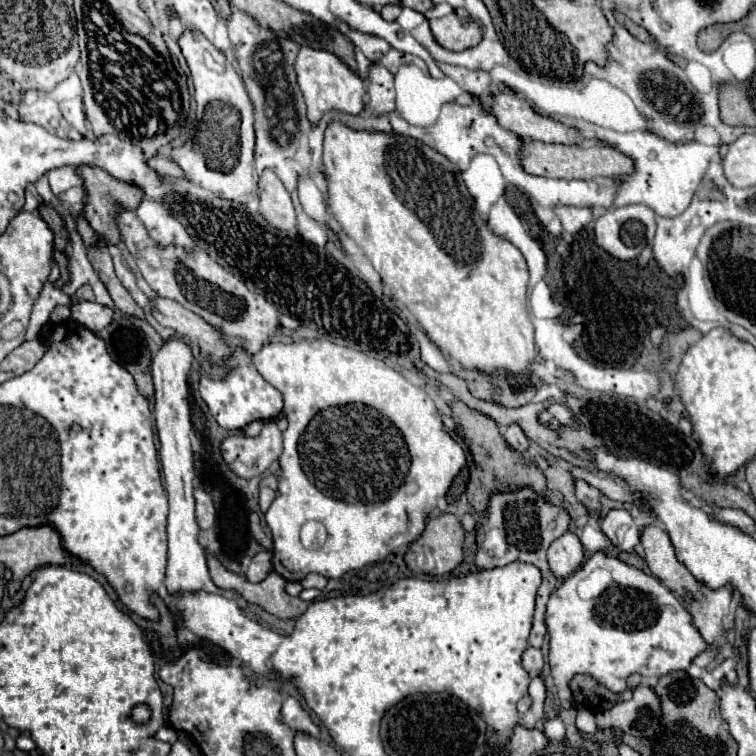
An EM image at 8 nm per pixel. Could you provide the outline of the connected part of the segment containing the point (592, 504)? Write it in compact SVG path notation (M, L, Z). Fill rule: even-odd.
M575 480L575 490L577 490L579 502L581 502L587 510L591 510L591 512L595 512L595 514L599 516L599 512L601 512L601 492L599 492L597 488L589 486L589 484L583 482L583 480Z

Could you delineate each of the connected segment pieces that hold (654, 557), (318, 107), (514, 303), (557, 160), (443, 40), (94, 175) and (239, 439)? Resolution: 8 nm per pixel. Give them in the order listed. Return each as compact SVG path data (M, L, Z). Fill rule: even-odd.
M647 526L643 532L641 532L641 546L643 546L643 558L645 562L649 564L651 572L655 578L661 580L663 586L667 586L679 600L681 604L689 610L689 614L693 616L693 624L697 626L697 630L701 632L701 636L713 644L711 650L705 650L701 656L695 658L695 664L697 666L707 666L711 662L711 658L717 654L721 642L725 640L725 628L721 626L721 618L729 612L731 608L731 592L727 588L719 588L719 590L709 590L707 586L699 584L693 574L681 564L677 562L677 556L675 556L675 550L671 546L671 540L667 536L667 532L659 526Z
M301 46L297 60L295 60L295 72L297 72L297 84L307 104L307 118L311 126L317 126L323 114L331 110L337 110L343 114L359 114L363 110L365 106L363 104L363 94L365 94L363 78L355 74L335 54L329 54L325 50L313 50L309 46Z
M341 122L329 124L329 128L325 130L323 148L325 148L323 164L325 164L325 174L327 174L327 204L329 204L333 218L339 222L343 232L351 240L355 240L355 244L371 260L371 264L379 272L379 276L381 276L385 288L391 292L391 296L397 302L401 302L417 318L417 322L427 332L427 338L439 350L447 352L451 356L451 360L459 362L467 370L477 370L481 374L491 374L491 376L497 374L499 370L505 370L507 374L515 374L519 378L529 378L531 374L535 374L535 370L531 366L535 364L537 348L535 348L535 340L533 340L533 324L529 322L529 314L527 314L527 306L525 306L525 292L527 292L527 278L529 278L525 258L513 244L495 236L491 232L491 228L485 226L471 196L467 196L469 192L461 180L461 172L445 156L441 156L439 152L431 150L429 146L425 146L423 142L419 142L415 138L389 136L383 132L357 132L357 130L347 128Z
M525 140L519 150L519 162L527 174L545 176L545 178L565 178L565 180L613 178L613 176L623 176L623 174L633 172L633 160L605 144L597 144L589 148L573 148L567 144L545 144L537 140Z
M457 12L443 18L433 18L429 20L429 26L437 44L453 52L471 48L481 40L481 24L473 18L463 18Z
M83 166L79 168L81 176L85 178L85 188L87 188L87 202L85 208L81 210L81 214L89 220L91 228L95 230L97 238L99 238L99 246L115 246L121 242L121 232L117 232L117 204L121 204L121 208L129 208L135 210L141 200L145 198L145 192L141 192L141 188L137 188L135 184L125 184L123 180L113 180L113 176L109 176L105 170L101 168L91 168L91 166Z
M273 420L265 422L261 434L255 438L239 433L237 436L229 436L221 444L221 454L227 466L243 478L263 474L269 468L269 464L281 456L281 452L281 432Z

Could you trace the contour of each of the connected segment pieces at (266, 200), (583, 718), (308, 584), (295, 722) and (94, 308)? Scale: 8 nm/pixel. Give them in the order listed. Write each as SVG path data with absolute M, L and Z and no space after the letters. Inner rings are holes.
M265 170L259 178L259 198L261 198L261 214L273 228L291 230L297 226L291 196L271 170Z
M577 710L577 720L575 720L577 728L585 734L595 734L597 732L597 724L595 724L595 716L589 710Z
M317 573L308 574L302 581L301 585L305 589L317 588L322 590L327 585L328 579Z
M289 696L285 702L283 702L283 708L281 708L281 722L285 726L289 726L293 732L303 732L307 736L313 736L313 738L319 738L319 728L313 724L311 716L301 708L299 700Z
M79 302L71 306L71 318L87 326L91 332L99 332L113 320L113 310L107 306L101 306L97 302Z

